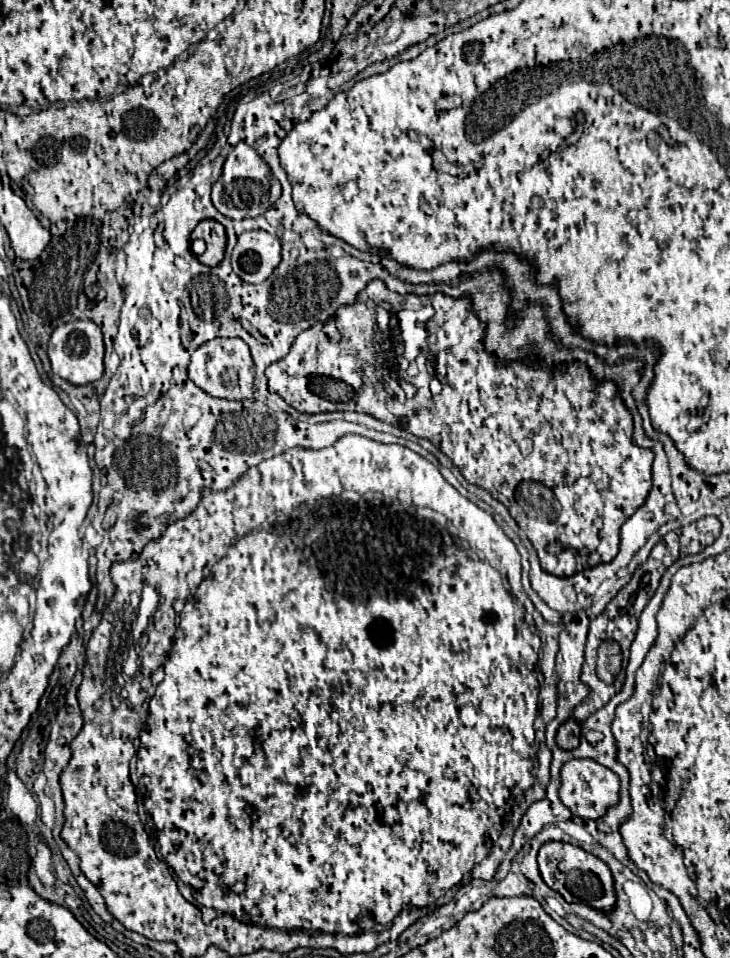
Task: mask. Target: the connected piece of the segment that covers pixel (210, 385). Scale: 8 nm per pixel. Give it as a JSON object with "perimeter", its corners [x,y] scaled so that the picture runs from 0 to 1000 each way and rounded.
{"perimeter":[[[293,353],[274,363],[260,374],[258,382],[260,397],[277,405],[282,411],[310,418],[334,418],[348,409],[348,380],[340,361],[329,353]]]}

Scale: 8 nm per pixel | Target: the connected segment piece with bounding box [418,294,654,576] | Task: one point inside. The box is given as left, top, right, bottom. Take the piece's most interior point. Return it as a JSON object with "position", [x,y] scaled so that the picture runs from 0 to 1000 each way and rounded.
{"position":[799,471]}

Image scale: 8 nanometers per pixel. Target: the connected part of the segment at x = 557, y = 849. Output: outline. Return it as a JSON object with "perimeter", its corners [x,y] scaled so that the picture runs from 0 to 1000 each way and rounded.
{"perimeter":[[[748,879],[737,889],[737,904],[740,904],[740,912],[745,921],[756,929],[770,933],[775,942],[803,942],[805,946],[819,948],[819,950],[830,950],[830,952],[838,950],[841,939],[844,939],[838,912],[836,912],[836,906],[814,891],[784,881]]]}

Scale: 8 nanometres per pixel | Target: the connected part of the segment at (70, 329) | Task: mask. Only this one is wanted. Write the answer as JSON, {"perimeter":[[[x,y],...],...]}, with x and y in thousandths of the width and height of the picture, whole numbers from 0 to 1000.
{"perimeter":[[[99,334],[82,338],[68,351],[66,374],[71,378],[71,388],[96,401],[123,401],[142,390],[142,355],[140,344],[126,334]]]}

